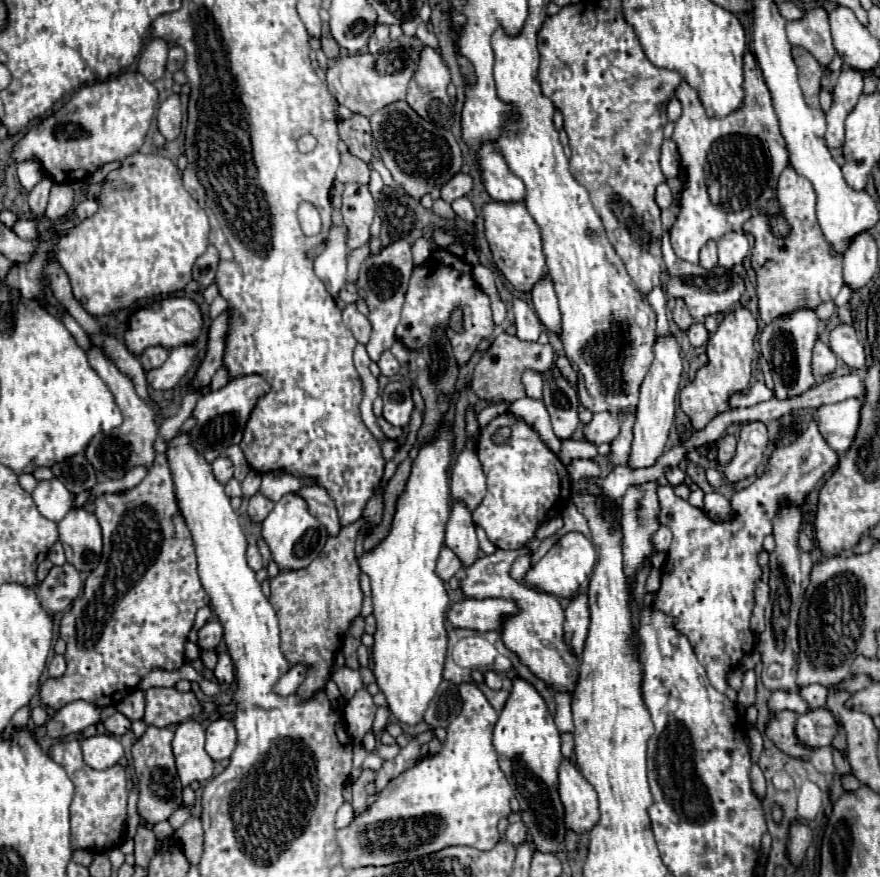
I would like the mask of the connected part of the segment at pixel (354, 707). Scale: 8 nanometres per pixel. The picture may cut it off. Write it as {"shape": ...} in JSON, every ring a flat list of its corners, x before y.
{"shape":[[365,688,355,692,355,696,345,702,341,716,343,716,345,728,355,744,361,744,365,734,371,730,375,710,377,710,377,706,373,704,373,696]]}

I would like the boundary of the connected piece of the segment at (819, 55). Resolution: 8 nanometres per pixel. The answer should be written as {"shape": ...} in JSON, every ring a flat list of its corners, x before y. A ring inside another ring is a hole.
{"shape":[[823,8,805,12,805,20,787,22,787,36,793,46,801,46,809,50,823,68,831,64,835,56,835,48,829,30,829,18]]}

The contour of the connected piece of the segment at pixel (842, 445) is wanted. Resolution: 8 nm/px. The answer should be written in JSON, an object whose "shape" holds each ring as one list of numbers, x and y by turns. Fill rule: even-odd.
{"shape":[[849,398,825,408,817,408,817,420,823,438,827,444,841,456,845,454,859,428,859,418,861,418,861,400,859,398]]}

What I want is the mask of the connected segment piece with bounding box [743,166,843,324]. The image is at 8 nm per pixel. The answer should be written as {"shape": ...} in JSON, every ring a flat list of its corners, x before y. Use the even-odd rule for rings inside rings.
{"shape":[[785,168,777,184,777,202,783,218,789,224,787,236,777,236,771,230,767,214,759,212,751,216,743,230,753,234,755,244,751,250,751,264,757,272,759,314,765,324,775,316,791,314,797,310,817,310,819,304,833,300,841,286,841,256,833,252,833,246,825,240,817,216,815,216,815,190,811,182,799,176,793,168]]}

